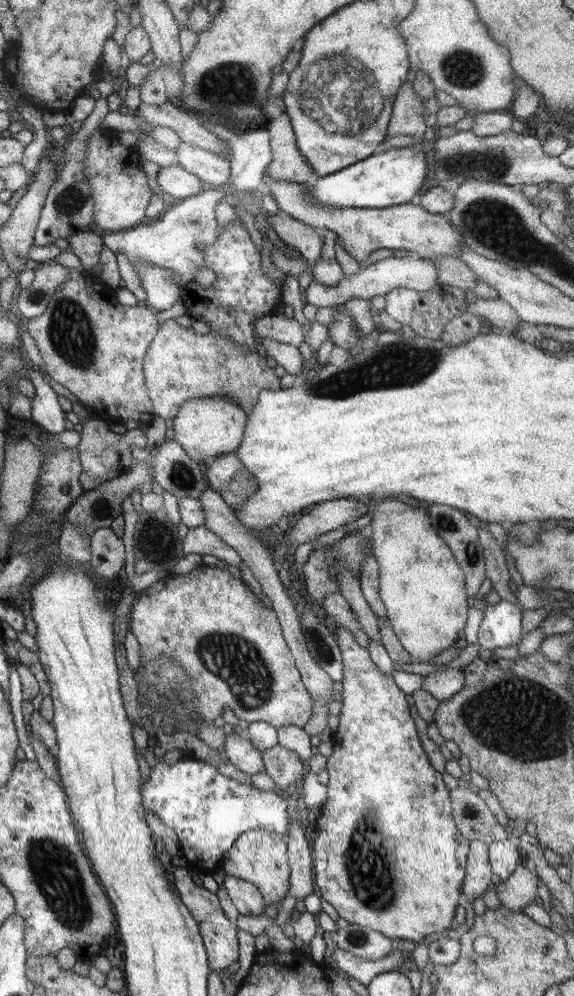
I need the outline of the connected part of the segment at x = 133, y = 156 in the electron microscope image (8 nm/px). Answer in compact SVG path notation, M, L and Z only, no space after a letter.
M101 129L85 141L85 156L82 171L88 180L94 202L93 222L109 233L130 229L146 221L143 210L151 196L147 179L141 167L140 158L134 148L119 143L116 132Z

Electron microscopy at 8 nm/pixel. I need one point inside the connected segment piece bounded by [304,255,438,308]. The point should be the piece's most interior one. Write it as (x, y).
(373, 279)

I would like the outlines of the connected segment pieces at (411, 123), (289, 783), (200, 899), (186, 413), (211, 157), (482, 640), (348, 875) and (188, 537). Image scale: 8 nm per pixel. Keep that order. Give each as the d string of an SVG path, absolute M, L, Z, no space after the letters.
M409 79L401 84L394 96L384 140L395 136L409 136L415 138L413 146L420 146L418 140L422 138L426 129L421 115L424 110L423 102L424 100L416 95L413 87L411 88Z
M277 743L261 754L262 771L271 778L278 791L291 789L295 784L300 784L306 767L293 752L289 752L289 749L283 748Z
M173 867L171 876L174 880L174 888L180 901L187 907L193 920L197 923L210 972L219 972L227 969L238 961L238 938L236 937L237 927L235 922L231 922L222 911L216 893L211 893L193 883L191 876L187 874L187 868Z
M224 396L190 399L178 408L172 419L174 441L191 460L208 462L222 454L236 452L242 441L247 417L232 400Z
M180 142L174 151L176 164L194 174L205 187L215 188L224 185L230 173L229 161L211 151L203 150Z
M500 600L487 606L477 633L477 644L483 648L478 658L487 662L493 656L489 649L517 645L522 636L521 618L521 610L513 603Z
M335 624L335 628L336 643L342 658L342 689L340 690L342 705L338 714L338 727L331 736L333 752L326 758L328 774L326 801L310 829L312 832L312 845L310 846L312 850L312 873L313 878L315 878L315 886L319 890L319 896L328 902L335 909L338 917L346 920L348 924L366 926L392 940L412 940L416 944L422 941L427 934L442 933L443 930L453 926L453 914L455 914L455 908L457 908L461 898L459 890L462 887L466 871L470 841L458 833L452 819L449 790L445 787L441 774L428 762L410 715L410 708L405 701L405 694L397 688L391 676L386 676L373 664L367 650L352 639L351 633L347 629L343 629L337 624Z
M203 525L194 529L188 529L182 540L182 554L197 554L213 556L224 563L238 567L243 562L241 558L224 544L215 534L207 530Z

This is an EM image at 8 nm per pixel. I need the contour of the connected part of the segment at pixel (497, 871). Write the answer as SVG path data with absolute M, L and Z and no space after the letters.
M507 839L488 844L488 863L495 881L504 881L511 876L521 862L520 854L518 848Z

